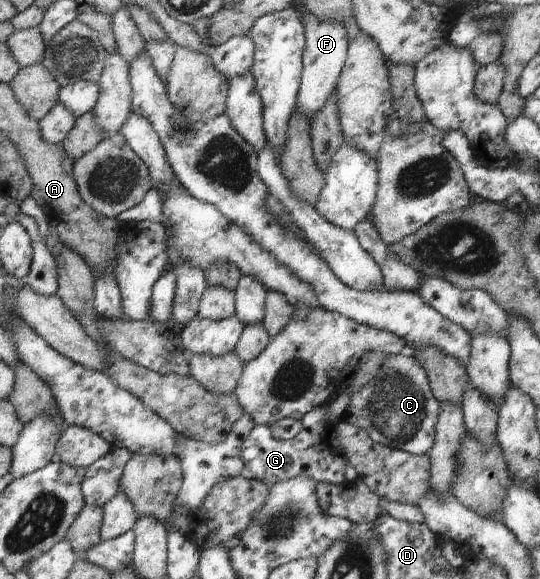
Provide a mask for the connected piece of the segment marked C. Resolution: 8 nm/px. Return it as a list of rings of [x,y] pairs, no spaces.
[[[405,352],[386,357],[383,368],[380,368],[373,382],[365,385],[351,398],[342,418],[347,418],[363,429],[373,442],[419,456],[427,455],[433,446],[440,408],[440,402],[434,397],[425,370],[413,356]]]

